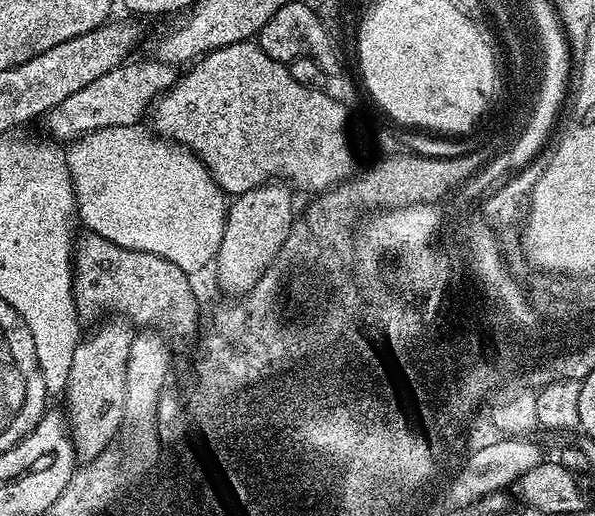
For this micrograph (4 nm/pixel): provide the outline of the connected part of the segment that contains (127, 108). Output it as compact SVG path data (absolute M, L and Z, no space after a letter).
M127 61L123 65L104 72L100 80L92 80L92 84L80 88L80 92L72 92L72 96L60 100L60 104L56 104L56 108L52 108L44 118L51 136L59 138L54 140L69 144L83 134L92 133L94 130L141 123L142 113L145 110L147 113L154 103L174 85L176 70L167 62L134 61Z

